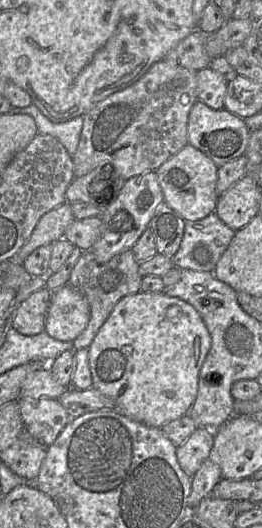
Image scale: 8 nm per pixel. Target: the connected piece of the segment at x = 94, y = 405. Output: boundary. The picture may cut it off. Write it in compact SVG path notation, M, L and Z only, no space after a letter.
M73 387L58 399L71 418L76 418L85 413L98 411L103 408L114 408L112 399L92 387L87 390L78 390Z

